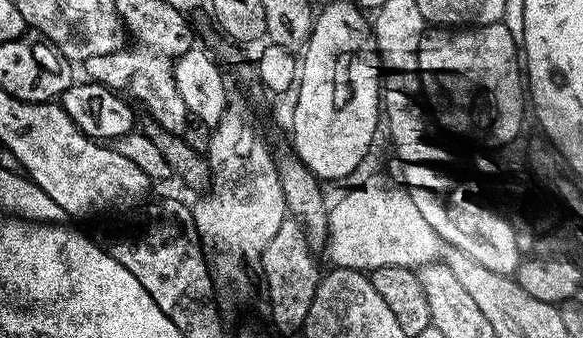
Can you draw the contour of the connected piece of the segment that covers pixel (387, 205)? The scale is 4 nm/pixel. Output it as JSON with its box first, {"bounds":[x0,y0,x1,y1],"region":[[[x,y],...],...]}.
{"bounds":[328,175,443,273],"region":[[[373,175],[369,183],[351,188],[337,204],[329,207],[328,251],[333,267],[350,267],[356,271],[371,273],[375,268],[387,268],[389,265],[416,269],[436,262],[442,256],[443,244],[435,229],[424,220],[423,213],[416,208],[414,199],[404,186],[388,186],[383,176]]]}

